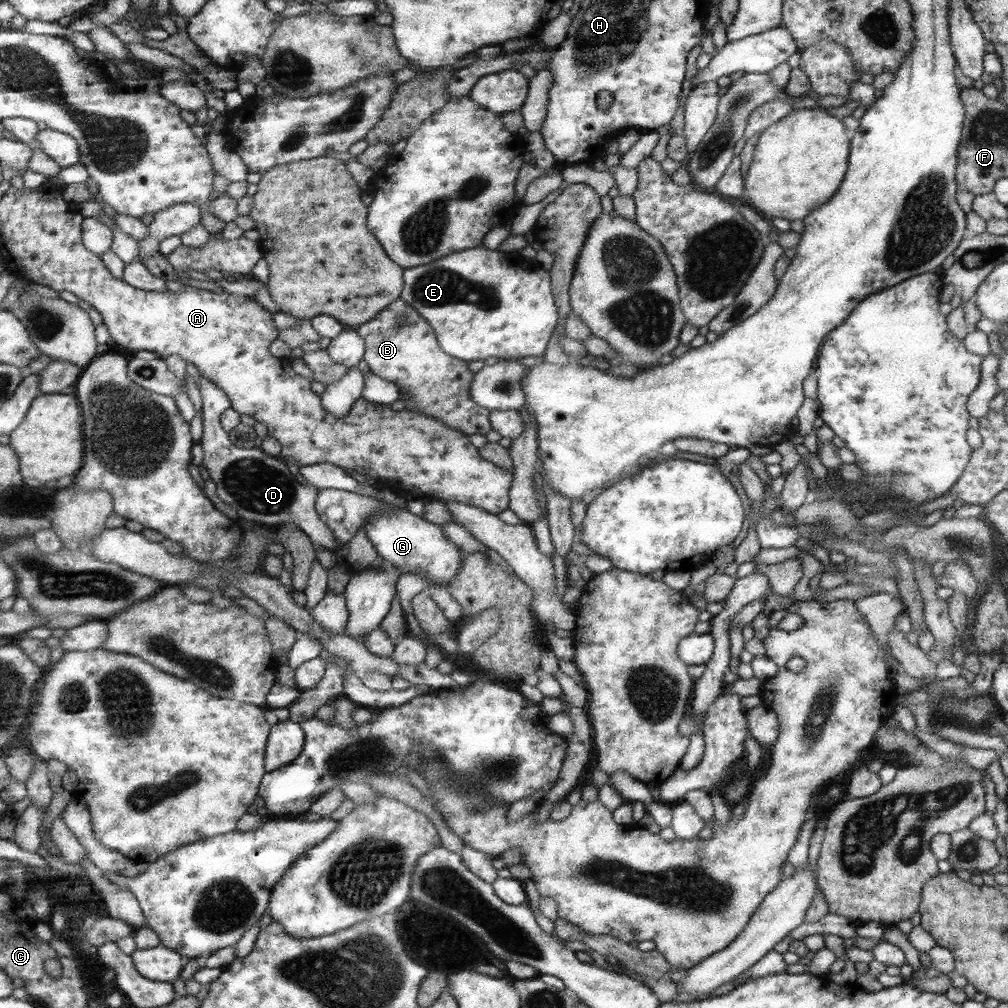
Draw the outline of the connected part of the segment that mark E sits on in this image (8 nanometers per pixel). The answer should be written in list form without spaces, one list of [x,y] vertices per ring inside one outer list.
[[[483,246],[465,249],[419,267],[403,270],[403,290],[398,296],[415,308],[434,331],[447,356],[465,362],[520,359],[543,356],[549,334],[558,324],[558,307],[553,304],[549,274],[535,260],[524,260],[516,251],[503,253]]]

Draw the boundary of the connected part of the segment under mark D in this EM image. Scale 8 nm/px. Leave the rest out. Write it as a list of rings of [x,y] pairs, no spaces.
[[[201,376],[200,398],[202,402],[202,437],[198,442],[202,448],[202,465],[215,484],[217,498],[233,508],[239,519],[252,521],[255,524],[265,523],[272,526],[291,524],[299,529],[313,545],[335,552],[338,549],[332,530],[319,518],[314,509],[315,495],[318,488],[299,485],[287,470],[286,463],[278,458],[263,454],[254,446],[239,448],[233,446],[220,425],[219,416],[229,408],[228,396],[217,388],[210,380]]]

